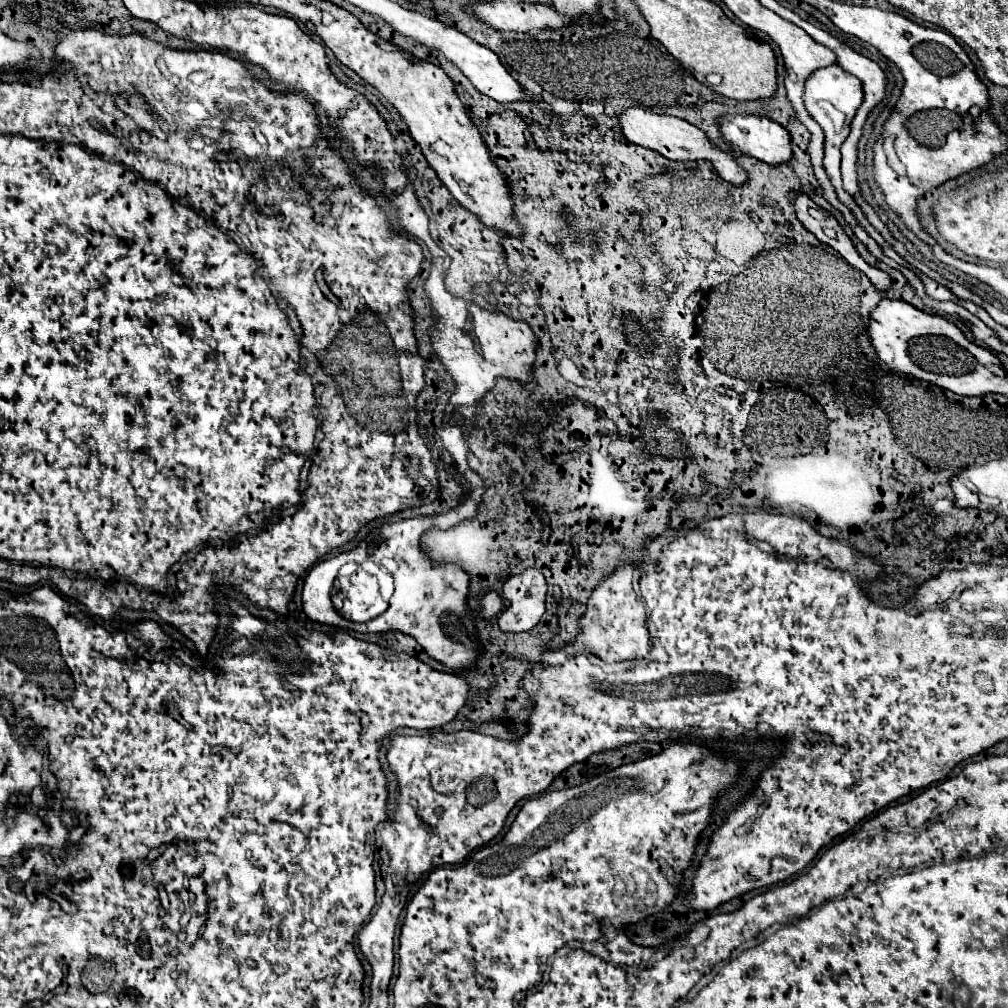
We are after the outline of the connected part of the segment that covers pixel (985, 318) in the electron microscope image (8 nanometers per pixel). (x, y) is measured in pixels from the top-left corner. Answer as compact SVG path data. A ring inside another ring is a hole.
M965 301L965 309L969 309L973 315L977 315L985 325L989 325L991 329L997 329L997 323L985 313L985 309L983 307L979 307L979 305L975 305L975 303L971 303L971 301Z

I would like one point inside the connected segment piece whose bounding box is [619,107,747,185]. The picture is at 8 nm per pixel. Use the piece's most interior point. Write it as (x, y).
(676, 139)

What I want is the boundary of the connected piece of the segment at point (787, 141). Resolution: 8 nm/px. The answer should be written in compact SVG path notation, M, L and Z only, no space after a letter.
M735 115L723 117L719 125L729 143L767 165L783 165L793 157L791 135L775 121L757 115Z

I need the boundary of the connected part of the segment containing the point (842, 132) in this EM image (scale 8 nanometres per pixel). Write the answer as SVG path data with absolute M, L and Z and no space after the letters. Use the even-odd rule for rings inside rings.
M831 65L827 69L819 69L815 71L805 85L805 107L811 113L811 117L815 117L815 121L823 127L825 131L825 159L823 165L829 173L829 179L837 191L837 197L853 211L853 213L863 213L861 207L855 203L855 199L843 189L841 183L841 171L839 171L839 161L841 161L841 153L839 147L841 143L847 139L849 135L849 125L851 119L855 117L859 105L863 103L863 85L857 77L851 77L851 73L847 73L843 67L839 69L839 65Z

